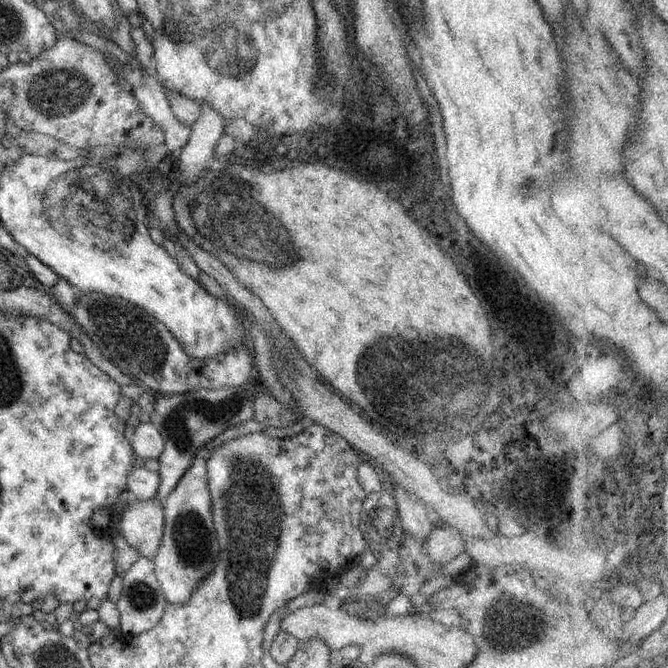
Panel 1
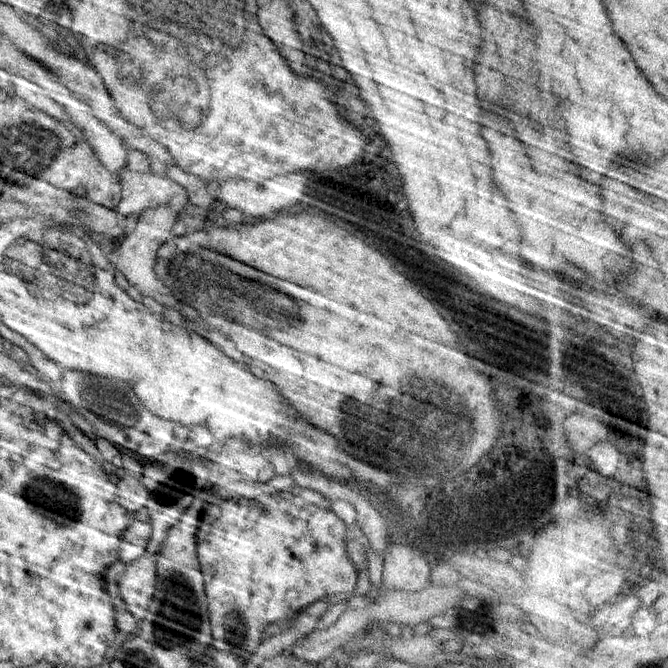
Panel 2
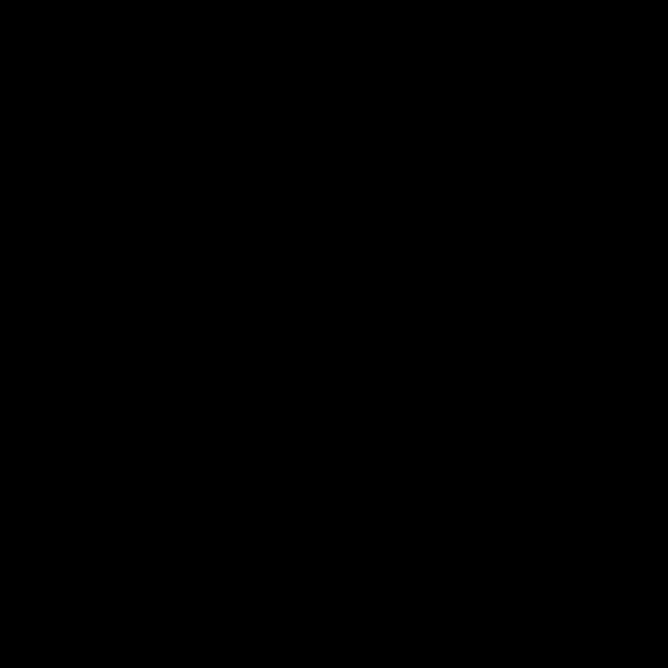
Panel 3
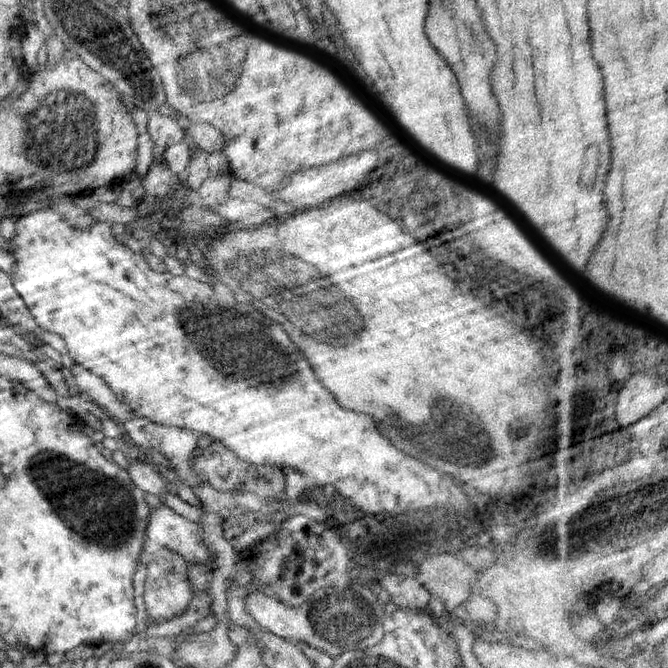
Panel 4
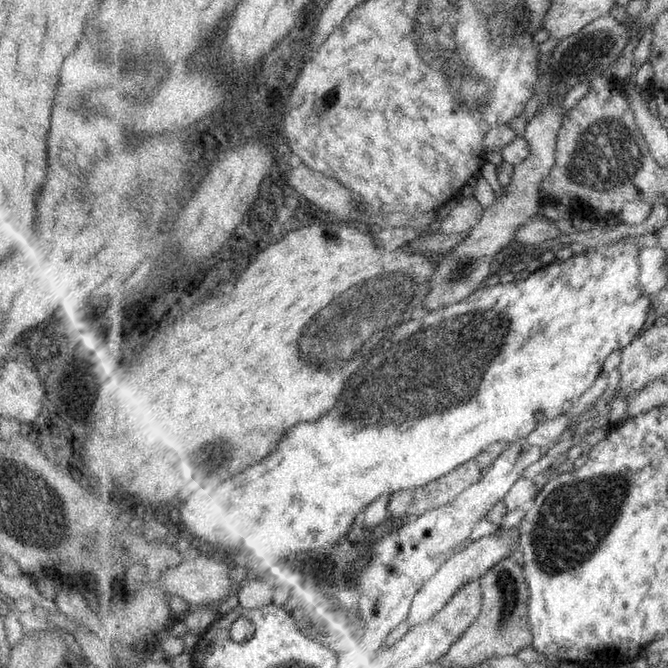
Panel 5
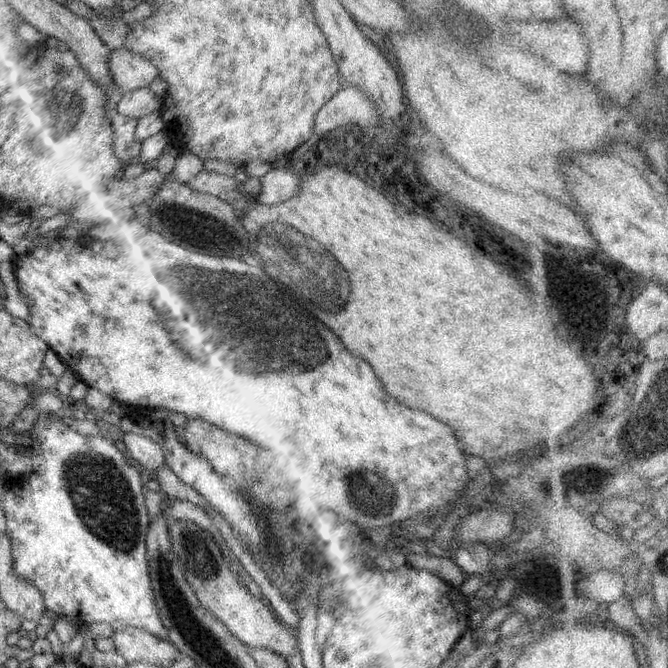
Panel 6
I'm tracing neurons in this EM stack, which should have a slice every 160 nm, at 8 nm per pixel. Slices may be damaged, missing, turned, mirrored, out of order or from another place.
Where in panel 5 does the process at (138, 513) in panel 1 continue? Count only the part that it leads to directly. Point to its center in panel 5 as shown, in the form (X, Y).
(503, 630)

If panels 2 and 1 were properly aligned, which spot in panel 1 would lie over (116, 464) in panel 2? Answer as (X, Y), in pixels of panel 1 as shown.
(140, 407)

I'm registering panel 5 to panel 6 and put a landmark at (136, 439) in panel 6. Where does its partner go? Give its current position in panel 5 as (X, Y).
(526, 478)

